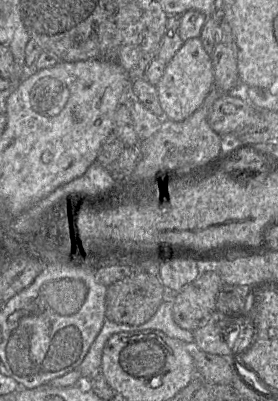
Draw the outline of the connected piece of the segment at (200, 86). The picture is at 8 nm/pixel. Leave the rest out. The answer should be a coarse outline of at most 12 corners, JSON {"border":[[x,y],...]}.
{"border":[[188,39],[156,85],[164,118],[184,121],[213,87],[210,54]]}

